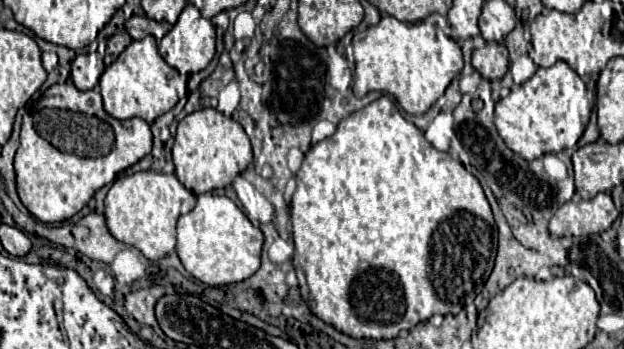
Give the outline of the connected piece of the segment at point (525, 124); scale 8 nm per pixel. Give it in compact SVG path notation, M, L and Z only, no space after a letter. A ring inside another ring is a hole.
M562 60L550 68L538 68L530 80L514 86L506 98L496 102L494 112L494 124L506 146L528 162L548 152L556 154L564 148L572 148L580 140L588 118L590 102L586 98L586 84Z

